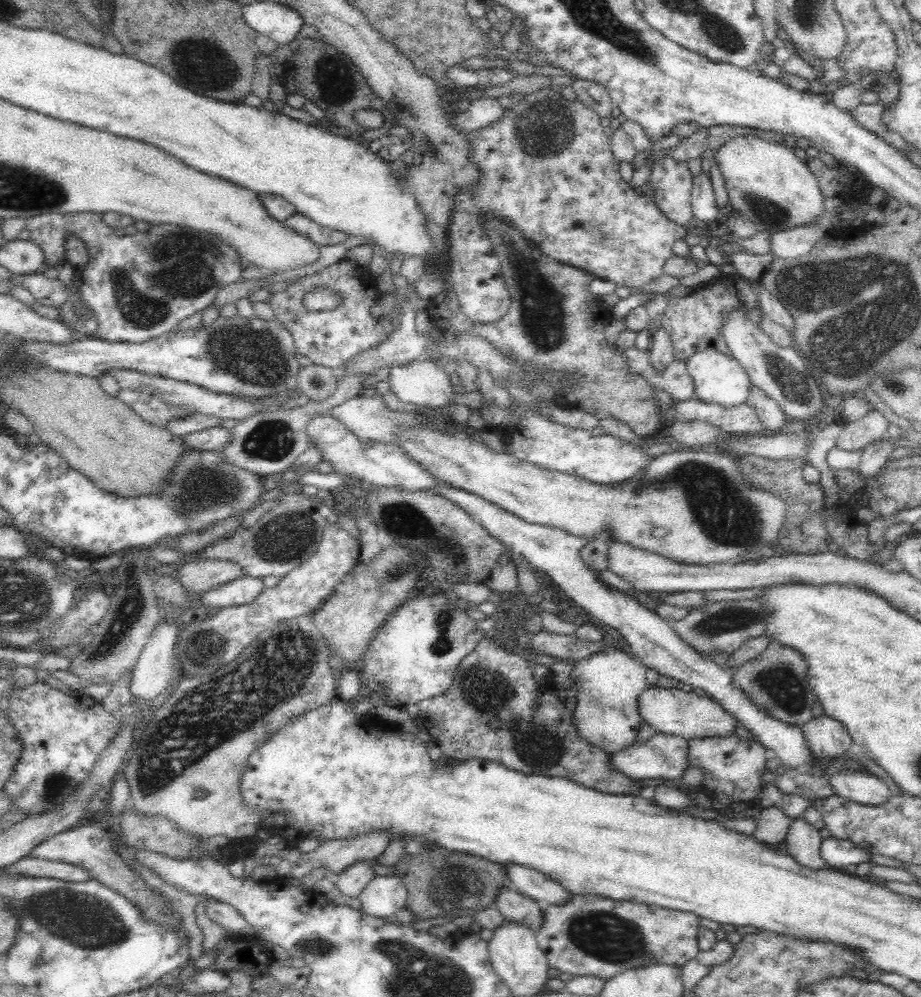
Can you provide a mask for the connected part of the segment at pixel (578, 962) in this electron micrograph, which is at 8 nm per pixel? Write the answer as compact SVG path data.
M572 894L562 904L542 905L540 926L535 929L535 937L540 950L548 959L549 968L576 976L598 976L608 981L628 968L640 968L659 962L682 966L698 954L696 932L700 927L699 916L664 908L657 904L612 900L596 894Z

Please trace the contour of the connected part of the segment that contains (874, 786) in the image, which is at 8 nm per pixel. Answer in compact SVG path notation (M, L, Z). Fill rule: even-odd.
M844 772L829 778L834 795L864 806L878 806L891 798L890 789L882 779L865 772Z

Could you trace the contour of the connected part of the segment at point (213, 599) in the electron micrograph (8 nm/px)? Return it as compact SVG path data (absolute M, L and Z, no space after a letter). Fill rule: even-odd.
M242 576L201 593L205 607L226 608L252 602L265 589L261 578Z

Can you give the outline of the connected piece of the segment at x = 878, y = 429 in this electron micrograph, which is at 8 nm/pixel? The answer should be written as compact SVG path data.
M874 408L858 422L845 423L834 446L845 451L857 451L884 437L889 422Z

